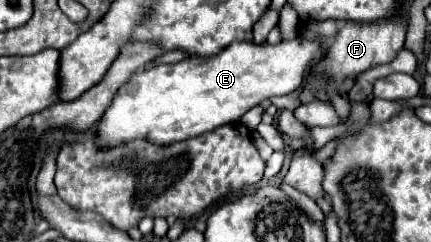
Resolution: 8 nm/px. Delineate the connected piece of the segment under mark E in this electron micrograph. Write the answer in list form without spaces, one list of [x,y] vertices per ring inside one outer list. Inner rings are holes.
[[[288,40],[276,46],[254,42],[232,42],[214,58],[186,58],[176,64],[160,64],[136,72],[114,96],[96,124],[96,148],[108,150],[132,140],[148,140],[170,146],[200,136],[218,126],[238,122],[250,108],[270,96],[290,94],[300,88],[304,70],[320,56],[320,44]]]

